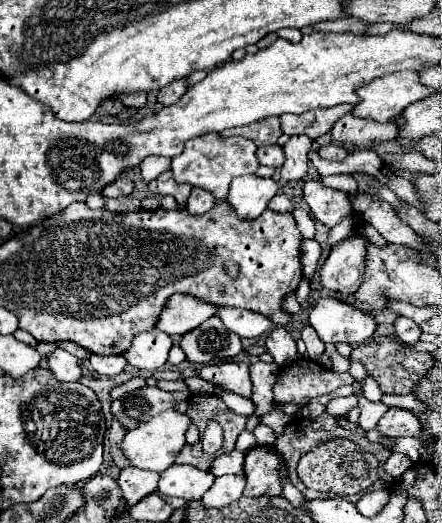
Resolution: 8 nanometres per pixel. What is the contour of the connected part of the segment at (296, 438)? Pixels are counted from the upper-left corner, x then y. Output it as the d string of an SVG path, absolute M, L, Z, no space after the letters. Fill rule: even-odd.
M322 413L322 415L316 417L316 419L298 419L298 421L290 423L290 425L286 427L284 435L278 437L278 439L276 439L276 445L274 445L274 449L288 461L290 481L292 481L308 499L322 499L322 497L326 497L326 495L322 495L322 493L318 493L318 491L312 491L312 489L306 489L306 487L302 485L302 481L298 479L298 475L296 475L296 465L298 465L298 461L300 461L302 455L306 455L310 449L314 449L314 447L318 447L318 445L322 445L322 443L326 443L326 441L330 441L330 439L350 439L350 441L354 441L356 445L360 445L364 451L372 453L372 455L378 459L378 481L376 481L370 489L386 489L386 491L388 491L388 489L394 485L394 479L384 471L384 463L386 463L386 459L390 457L390 451L388 451L386 447L382 447L382 445L370 443L370 441L366 439L366 431L364 431L364 429L360 429L360 427L358 427L358 429L342 429L342 427L338 425L336 417L330 417L328 413Z

